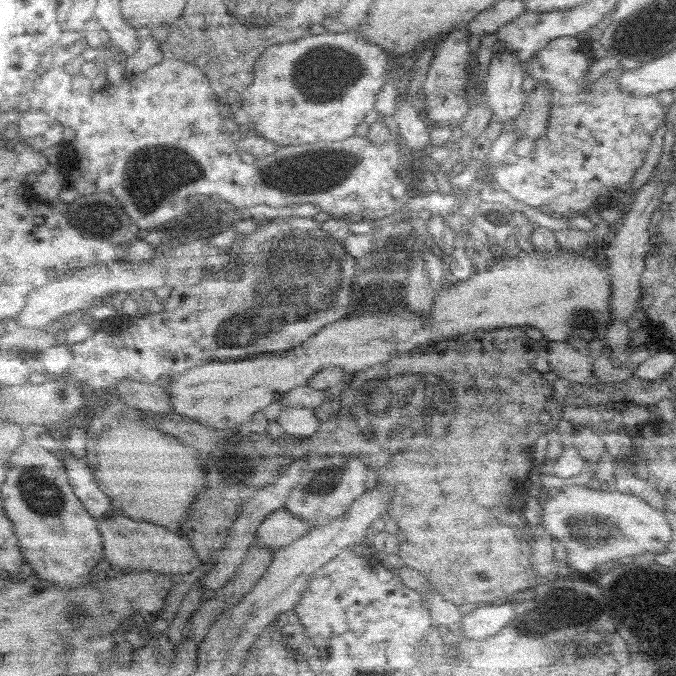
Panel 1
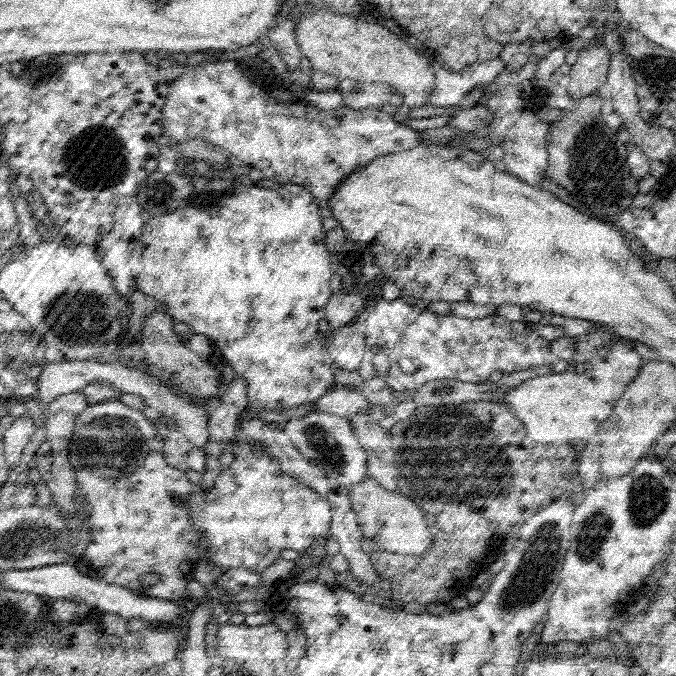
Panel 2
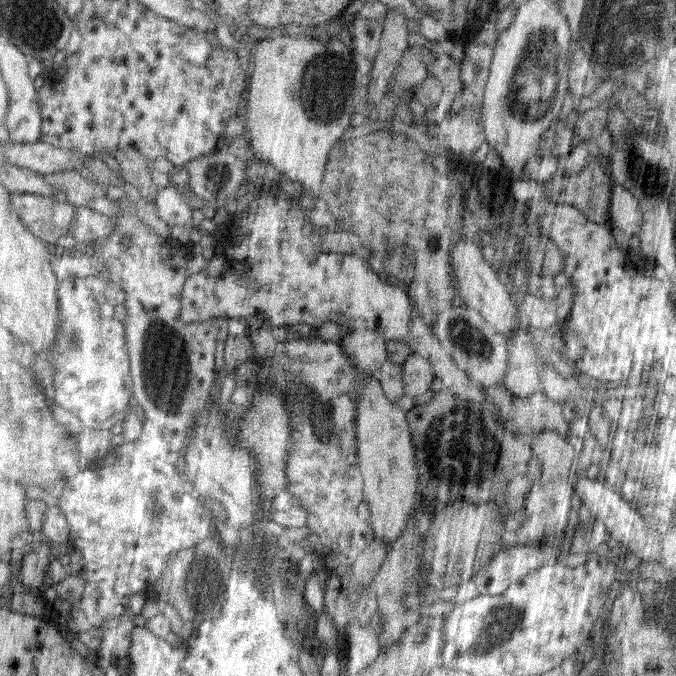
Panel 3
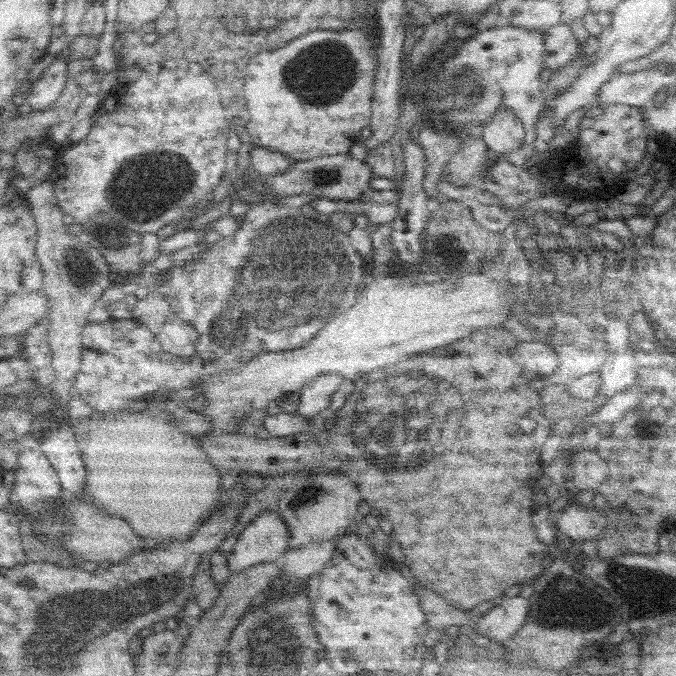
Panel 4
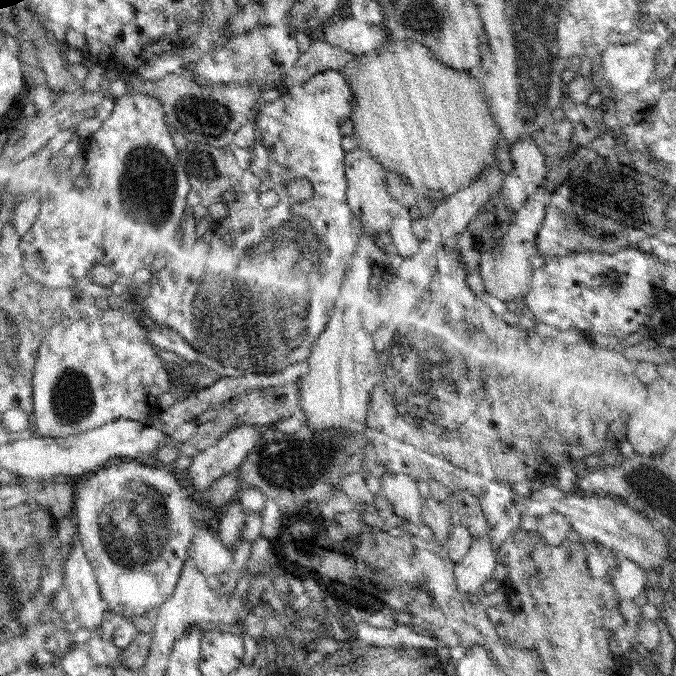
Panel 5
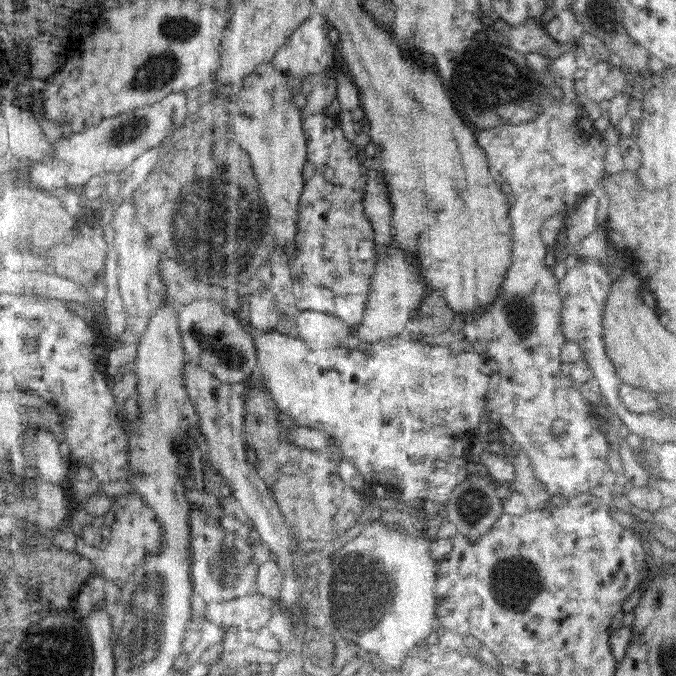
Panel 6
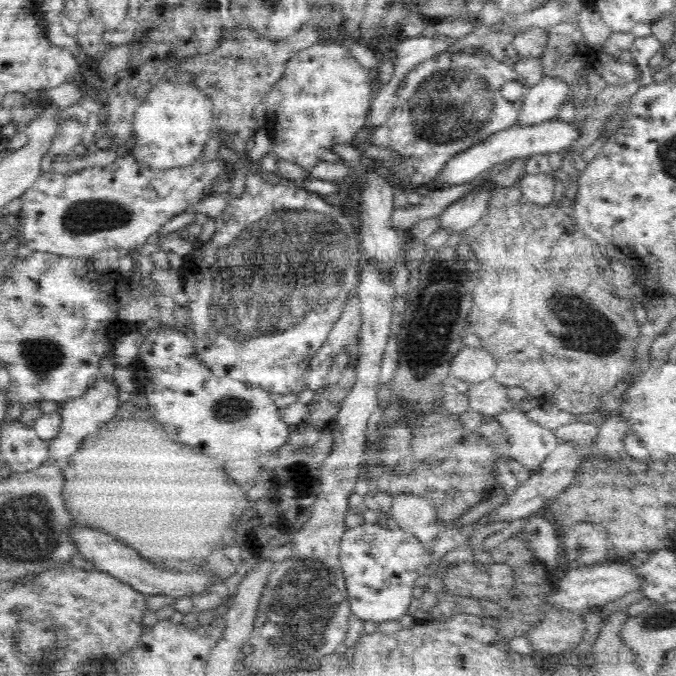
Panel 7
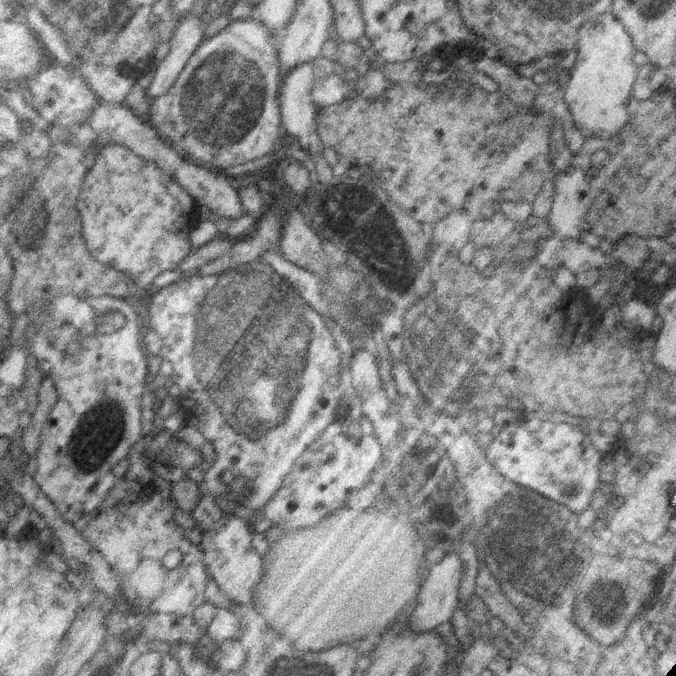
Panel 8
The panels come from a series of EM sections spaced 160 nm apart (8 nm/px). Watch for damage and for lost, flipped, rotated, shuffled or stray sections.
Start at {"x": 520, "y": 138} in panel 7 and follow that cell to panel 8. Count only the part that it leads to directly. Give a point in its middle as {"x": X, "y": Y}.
{"x": 308, "y": 28}

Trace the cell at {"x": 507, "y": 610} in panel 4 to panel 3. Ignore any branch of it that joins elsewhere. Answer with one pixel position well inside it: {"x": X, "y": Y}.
{"x": 625, "y": 212}

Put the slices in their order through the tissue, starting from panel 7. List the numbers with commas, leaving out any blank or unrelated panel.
7, 8, 5, 4, 1, 3, 6, 2

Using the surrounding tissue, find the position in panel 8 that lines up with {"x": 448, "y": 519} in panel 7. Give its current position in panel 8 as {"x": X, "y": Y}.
{"x": 548, "y": 363}

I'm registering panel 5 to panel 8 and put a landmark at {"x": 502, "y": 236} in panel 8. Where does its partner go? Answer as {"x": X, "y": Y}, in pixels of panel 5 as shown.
{"x": 448, "y": 489}

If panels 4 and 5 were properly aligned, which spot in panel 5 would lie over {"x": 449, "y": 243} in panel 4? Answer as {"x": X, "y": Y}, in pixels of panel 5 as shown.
{"x": 273, "y": 470}

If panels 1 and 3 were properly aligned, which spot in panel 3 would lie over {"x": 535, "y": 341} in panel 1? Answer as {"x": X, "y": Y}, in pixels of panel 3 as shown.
{"x": 345, "y": 141}

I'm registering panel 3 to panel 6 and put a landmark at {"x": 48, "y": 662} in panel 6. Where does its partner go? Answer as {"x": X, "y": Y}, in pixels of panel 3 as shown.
{"x": 636, "y": 21}

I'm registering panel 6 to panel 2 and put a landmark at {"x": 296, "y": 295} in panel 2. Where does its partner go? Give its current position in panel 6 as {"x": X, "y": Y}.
{"x": 381, "y": 379}

